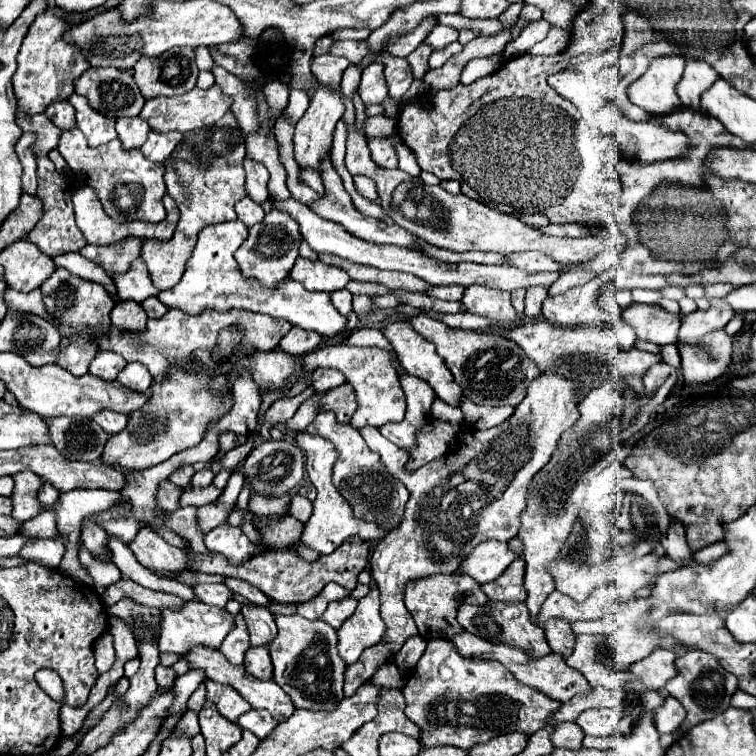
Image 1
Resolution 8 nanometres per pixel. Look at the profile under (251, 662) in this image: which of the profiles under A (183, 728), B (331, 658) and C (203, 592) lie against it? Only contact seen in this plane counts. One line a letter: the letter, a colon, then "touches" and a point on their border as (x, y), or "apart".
A: apart
B: touches (271, 661)
C: apart

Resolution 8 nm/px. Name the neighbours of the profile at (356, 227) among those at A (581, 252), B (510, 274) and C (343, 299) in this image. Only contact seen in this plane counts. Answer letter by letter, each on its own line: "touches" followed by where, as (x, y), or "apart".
A: touches (405, 230)
B: touches (353, 234)
C: apart

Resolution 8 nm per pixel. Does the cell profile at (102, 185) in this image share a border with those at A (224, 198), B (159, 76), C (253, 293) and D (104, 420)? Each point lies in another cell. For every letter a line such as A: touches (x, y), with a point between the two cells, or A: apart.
A: touches (164, 179)
B: apart
C: apart
D: apart

